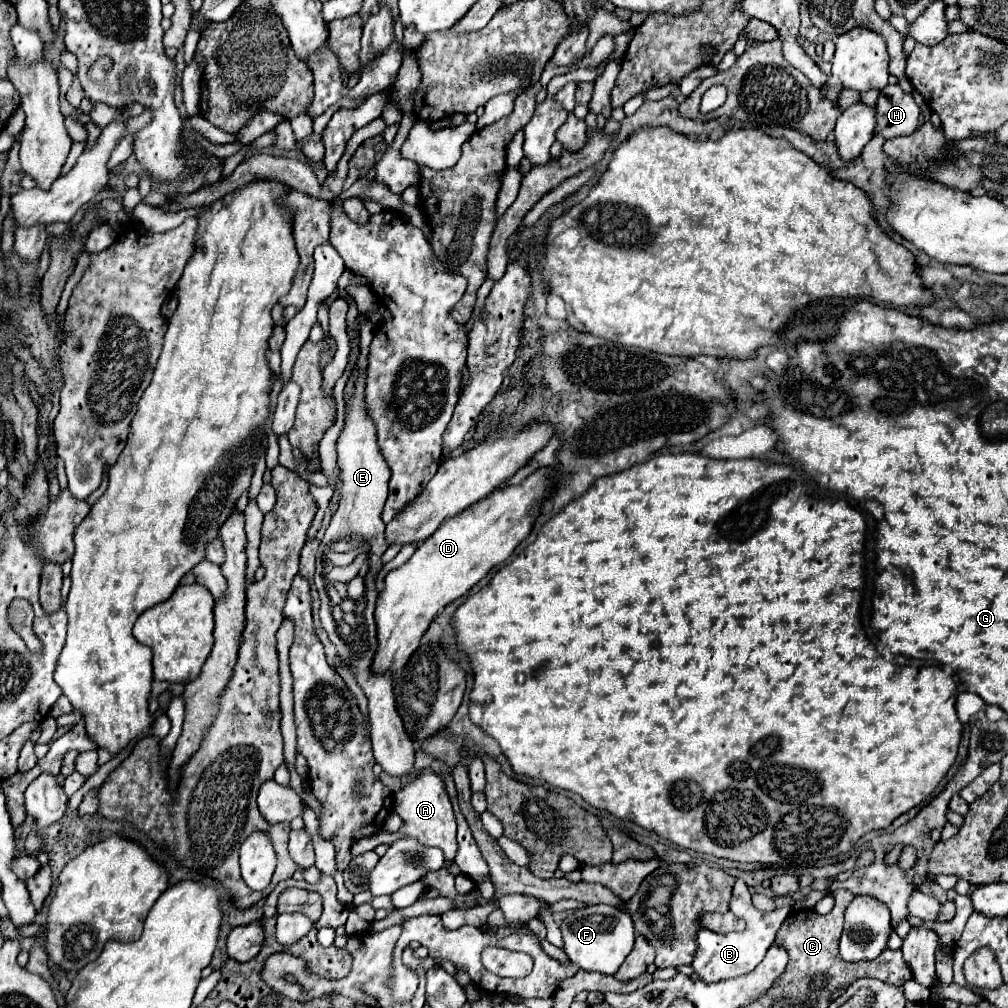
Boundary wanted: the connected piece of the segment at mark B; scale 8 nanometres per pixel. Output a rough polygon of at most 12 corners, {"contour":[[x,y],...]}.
{"contour":[[742,880],[729,908],[744,932],[698,932],[704,982],[738,978],[766,956],[790,906],[760,912]]}

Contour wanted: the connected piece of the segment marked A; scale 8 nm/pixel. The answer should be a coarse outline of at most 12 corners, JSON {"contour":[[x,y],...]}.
{"contour":[[424,770],[394,794],[404,820],[394,833],[356,841],[353,857],[416,838],[440,848],[458,852],[456,818],[444,782]]}

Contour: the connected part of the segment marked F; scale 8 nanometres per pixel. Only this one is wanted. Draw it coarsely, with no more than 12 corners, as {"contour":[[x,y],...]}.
{"contour":[[606,904],[574,910],[566,956],[612,976],[632,952],[630,916]]}

